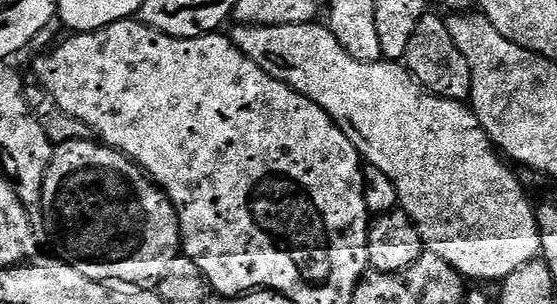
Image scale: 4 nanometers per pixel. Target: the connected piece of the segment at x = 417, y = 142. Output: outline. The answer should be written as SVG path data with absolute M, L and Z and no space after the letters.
M240 24L235 28L237 30L230 34L232 43L247 58L254 60L262 72L274 76L274 80L318 104L318 108L327 112L338 128L342 128L346 140L354 144L361 159L394 180L394 188L398 188L399 209L405 210L418 228L418 236L422 236L427 253L442 256L442 260L446 260L446 264L454 267L465 279L481 278L484 282L493 283L538 257L540 229L533 203L528 203L516 179L517 171L501 157L488 133L465 103L439 98L425 90L408 67L400 62L354 60L354 56L350 56L350 52L334 40L331 30L324 24Z

